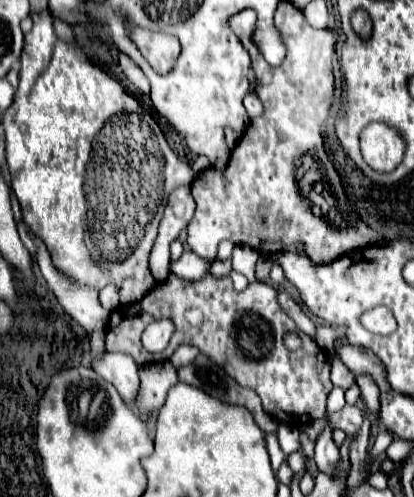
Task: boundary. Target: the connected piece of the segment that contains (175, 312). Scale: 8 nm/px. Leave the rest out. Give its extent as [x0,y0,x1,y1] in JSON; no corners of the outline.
[107,273,333,419]

